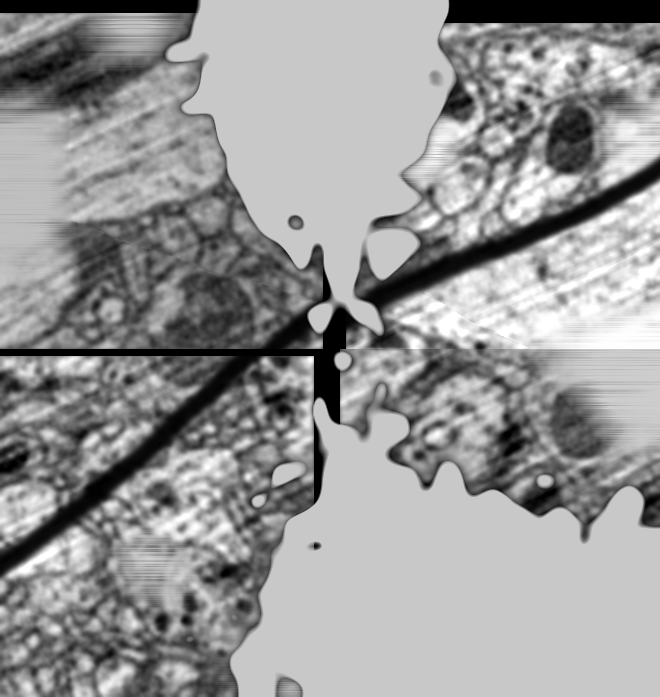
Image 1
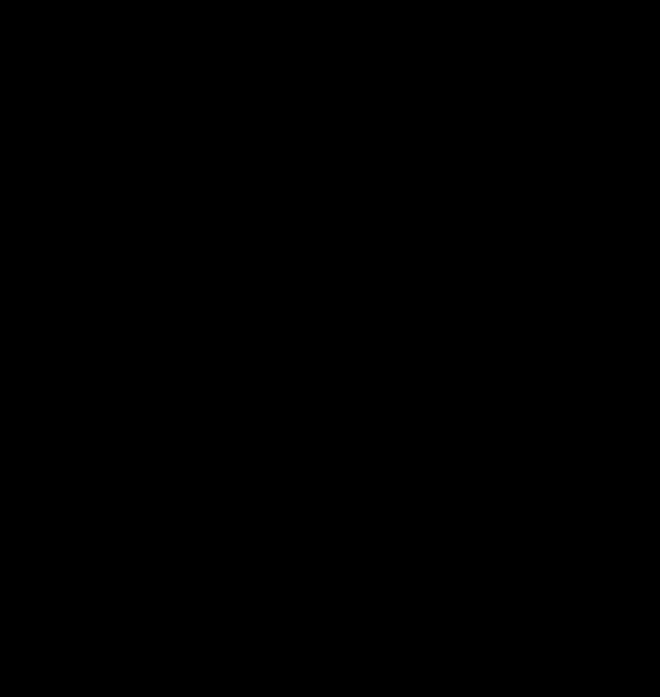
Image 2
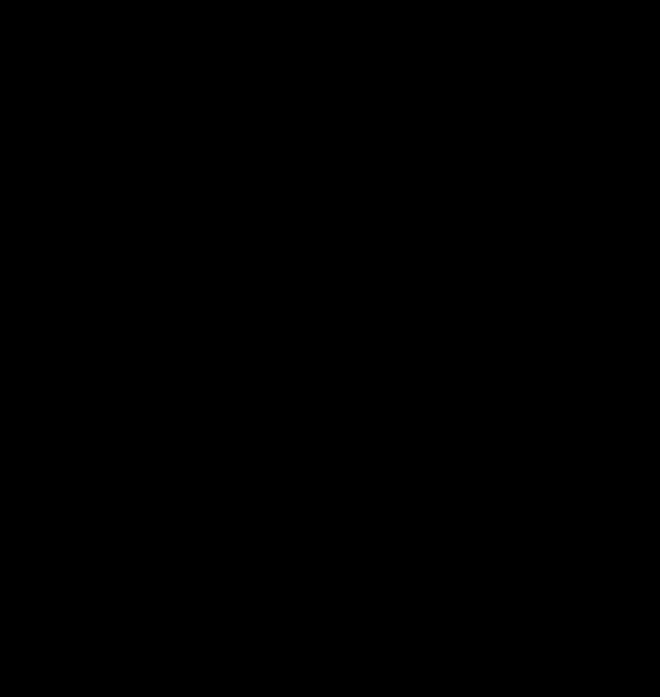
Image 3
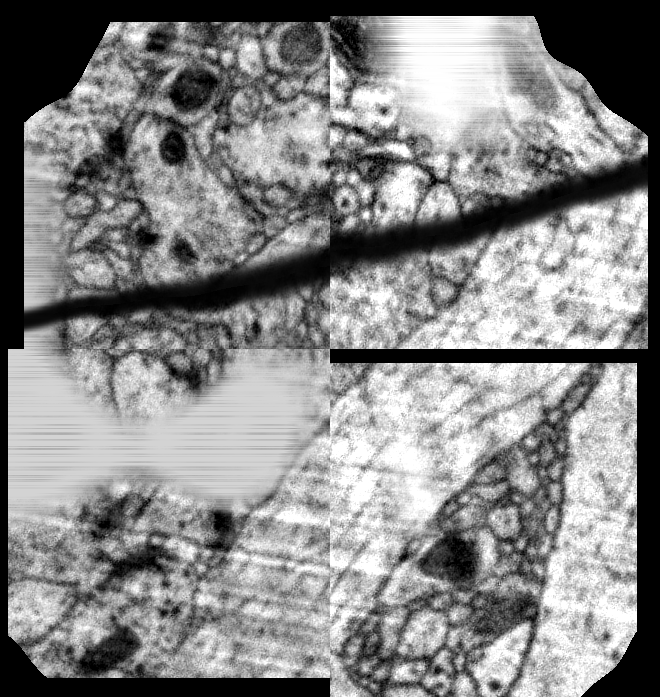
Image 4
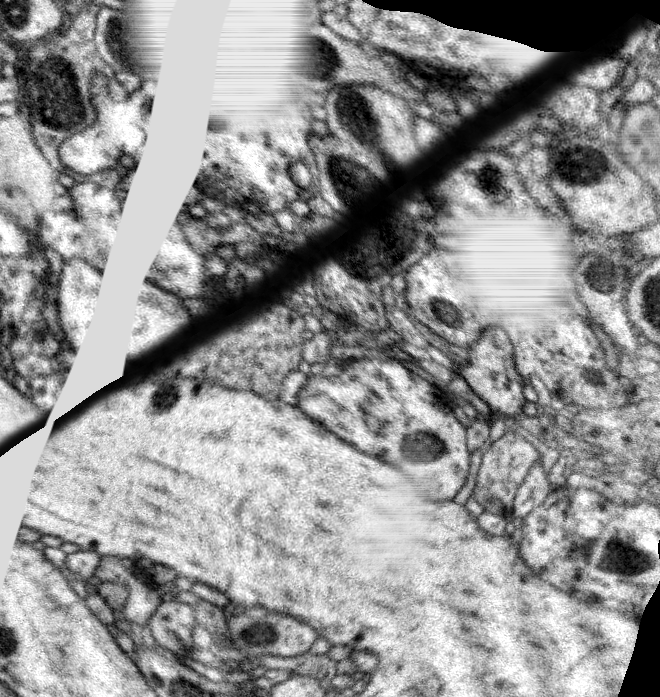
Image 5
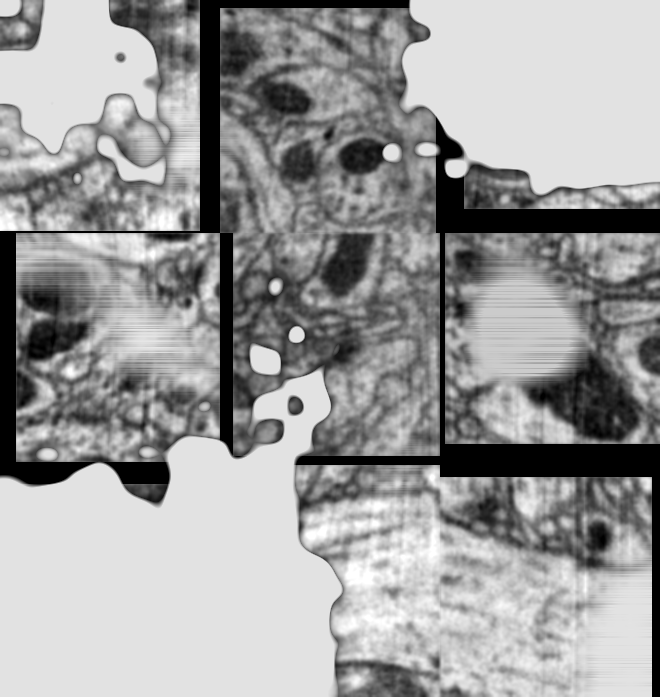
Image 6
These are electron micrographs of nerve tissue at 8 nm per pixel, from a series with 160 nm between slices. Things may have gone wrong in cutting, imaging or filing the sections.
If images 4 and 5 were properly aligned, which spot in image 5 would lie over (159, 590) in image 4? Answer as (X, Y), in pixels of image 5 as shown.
(560, 525)

